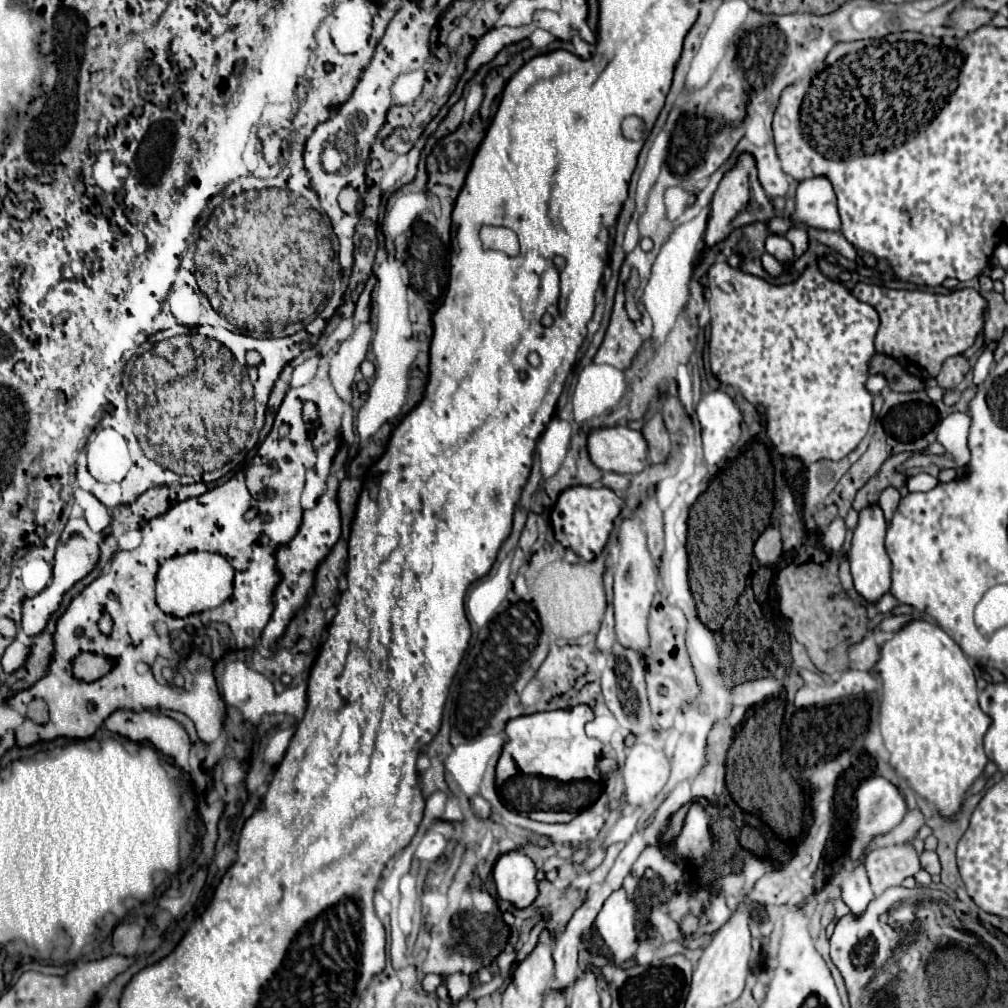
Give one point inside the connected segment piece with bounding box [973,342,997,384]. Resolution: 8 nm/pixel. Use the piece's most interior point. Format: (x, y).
(985, 360)

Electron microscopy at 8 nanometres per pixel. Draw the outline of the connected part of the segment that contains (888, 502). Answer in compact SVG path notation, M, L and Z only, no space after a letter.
M885 488L885 492L881 492L881 496L879 496L879 506L883 508L887 522L891 520L893 512L895 512L895 508L897 508L897 504L899 504L899 498L901 498L901 494L899 494L897 488Z

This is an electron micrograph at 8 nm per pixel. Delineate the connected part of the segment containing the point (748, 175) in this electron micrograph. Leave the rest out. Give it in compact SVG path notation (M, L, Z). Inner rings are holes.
M743 152L743 154L737 156L735 166L725 172L725 176L719 182L719 188L717 188L713 200L711 200L711 218L709 218L707 232L705 232L707 248L725 240L727 234L731 234L733 228L751 224L755 220L769 220L769 218L773 218L773 204L767 200L765 190L759 184L757 162L751 154Z

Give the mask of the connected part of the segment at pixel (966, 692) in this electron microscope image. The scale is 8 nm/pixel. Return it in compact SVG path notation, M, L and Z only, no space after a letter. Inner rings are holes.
M925 618L907 622L891 640L881 644L879 650L881 656L875 664L875 672L883 682L881 736L891 752L889 762L899 776L909 780L911 788L919 796L931 800L943 816L953 816L961 808L965 792L981 776L987 764L983 736L991 718L979 708L973 668L953 638L939 624Z

